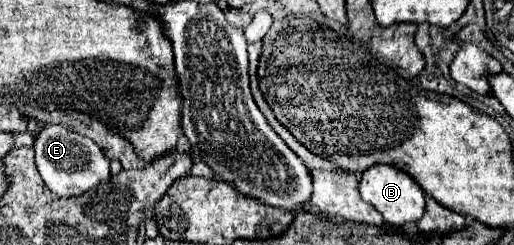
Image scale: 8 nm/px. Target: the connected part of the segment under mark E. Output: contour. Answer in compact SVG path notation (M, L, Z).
M44 126L34 140L34 152L36 166L46 186L60 198L82 196L94 186L106 184L110 180L110 160L104 156L98 144L64 126Z

